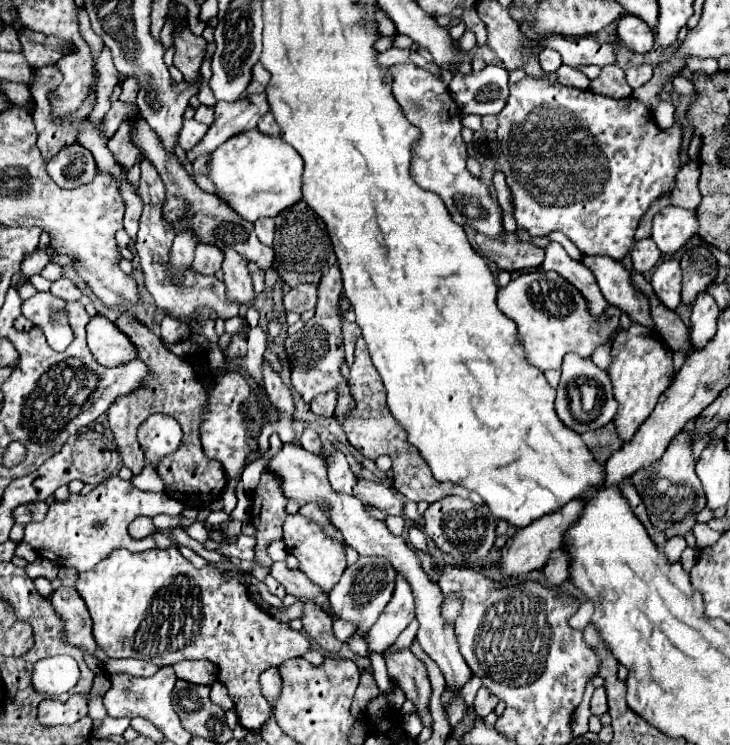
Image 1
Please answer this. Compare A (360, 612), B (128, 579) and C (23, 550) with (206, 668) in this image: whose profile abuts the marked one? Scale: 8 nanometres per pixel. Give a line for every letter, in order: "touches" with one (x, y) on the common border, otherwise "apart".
A: apart
B: touches (201, 659)
C: apart

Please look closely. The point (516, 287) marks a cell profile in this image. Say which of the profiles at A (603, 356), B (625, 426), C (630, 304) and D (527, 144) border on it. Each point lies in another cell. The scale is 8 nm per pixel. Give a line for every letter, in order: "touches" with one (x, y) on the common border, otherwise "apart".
A: touches (598, 347)
B: touches (613, 334)
C: touches (616, 306)
D: apart

